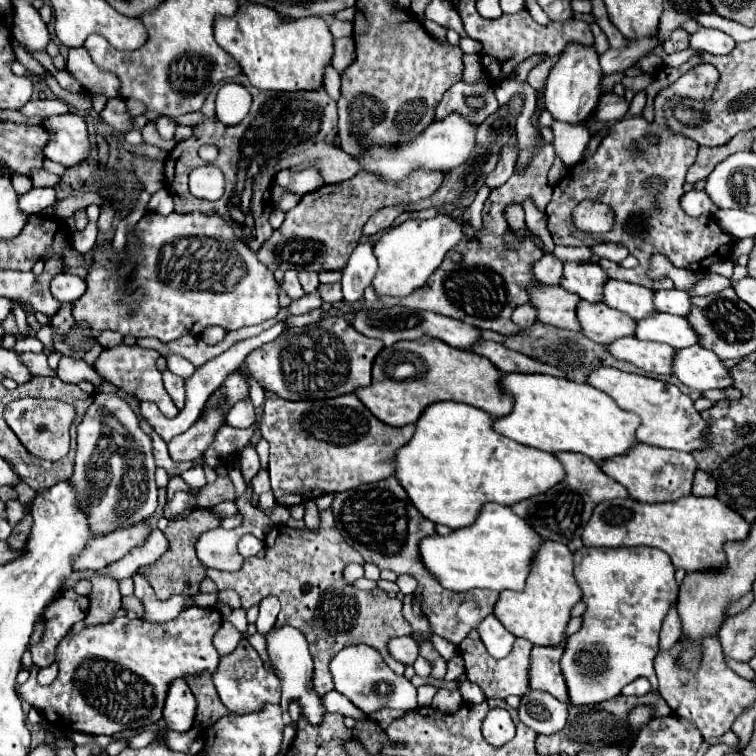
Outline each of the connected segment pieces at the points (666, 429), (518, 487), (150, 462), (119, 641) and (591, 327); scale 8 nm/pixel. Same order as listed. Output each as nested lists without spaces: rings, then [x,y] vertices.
[[[598,367],[588,375],[586,379],[592,387],[604,391],[608,397],[612,397],[620,409],[636,413],[640,417],[640,427],[636,429],[636,439],[648,445],[658,445],[666,449],[678,449],[678,451],[694,451],[706,447],[702,441],[702,435],[706,431],[706,423],[700,417],[700,413],[692,407],[692,399],[684,395],[676,385],[664,383],[660,379],[624,373],[620,369],[612,367]]]
[[[440,401],[428,405],[416,421],[412,439],[404,447],[396,449],[394,459],[394,477],[406,489],[414,507],[432,523],[442,523],[450,529],[472,525],[472,521],[476,521],[476,513],[486,501],[512,505],[516,501],[544,493],[564,479],[564,467],[554,455],[548,455],[546,451],[532,451],[532,447],[520,447],[520,443],[504,439],[504,435],[492,431],[492,417],[488,413],[456,401]]]
[[[98,391],[94,395],[92,405],[84,413],[82,423],[78,425],[78,449],[76,449],[76,463],[74,463],[74,475],[70,477],[70,483],[80,491],[80,501],[84,505],[84,511],[90,517],[90,527],[94,535],[108,533],[122,525],[134,525],[138,521],[148,519],[158,503],[158,487],[154,483],[154,457],[152,457],[152,443],[150,437],[140,429],[138,417],[132,411],[132,407],[118,395],[118,393],[106,393]]]
[[[188,607],[168,623],[146,623],[142,619],[116,617],[112,623],[104,623],[100,627],[86,627],[78,633],[70,631],[56,647],[58,677],[50,685],[42,687],[36,681],[36,667],[32,667],[30,679],[18,689],[20,697],[62,733],[80,731],[88,735],[116,735],[126,729],[146,727],[162,717],[168,685],[176,677],[198,675],[204,669],[210,673],[216,671],[220,655],[212,645],[212,635],[218,631],[220,623],[222,615],[216,609]]]
[[[582,299],[578,303],[576,315],[580,331],[600,345],[634,333],[634,319],[604,303],[588,303],[586,299]]]

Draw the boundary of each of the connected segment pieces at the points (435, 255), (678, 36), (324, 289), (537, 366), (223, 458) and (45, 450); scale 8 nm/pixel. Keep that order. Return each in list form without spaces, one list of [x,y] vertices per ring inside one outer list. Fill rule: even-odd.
[[[438,213],[432,219],[408,219],[384,233],[374,247],[374,255],[378,259],[378,273],[372,281],[372,287],[380,295],[404,297],[414,289],[424,285],[432,271],[436,271],[444,259],[444,255],[464,239],[464,223],[454,215]]]
[[[676,29],[670,39],[662,45],[666,53],[674,53],[674,51],[682,51],[688,47],[688,39],[690,39],[690,33],[684,31],[684,29]]]
[[[330,283],[330,285],[318,285],[316,289],[322,297],[324,303],[336,303],[336,301],[342,301],[342,291],[340,291],[340,283]]]
[[[480,341],[476,349],[472,349],[474,353],[480,353],[484,357],[488,357],[496,369],[500,371],[518,371],[518,373],[550,373],[550,375],[560,375],[564,377],[556,367],[550,367],[550,365],[544,365],[540,361],[534,361],[530,359],[528,355],[522,355],[522,353],[516,353],[516,351],[510,351],[506,349],[504,345],[500,343],[494,343],[494,341]]]
[[[224,425],[218,433],[216,433],[216,439],[214,443],[208,447],[208,451],[204,453],[204,463],[212,469],[220,467],[220,465],[226,465],[228,459],[238,453],[240,449],[244,449],[244,445],[248,445],[250,437],[252,437],[254,429],[248,427],[248,429],[234,429],[230,425]]]
[[[18,399],[18,403],[10,405],[12,409],[4,409],[4,419],[8,427],[16,433],[20,443],[36,457],[58,461],[68,453],[70,447],[70,423],[74,421],[74,407],[62,401],[52,399]]]

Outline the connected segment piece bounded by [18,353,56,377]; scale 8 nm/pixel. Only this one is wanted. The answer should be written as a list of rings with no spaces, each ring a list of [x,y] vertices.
[[[18,353],[20,361],[28,367],[28,371],[32,371],[32,375],[50,375],[54,377],[56,373],[48,367],[46,355],[34,355],[34,353]]]

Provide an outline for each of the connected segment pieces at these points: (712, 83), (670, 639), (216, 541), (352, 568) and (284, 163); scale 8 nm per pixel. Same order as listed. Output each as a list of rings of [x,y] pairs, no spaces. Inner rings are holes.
[[[696,65],[688,73],[684,73],[678,81],[670,83],[656,95],[656,121],[646,123],[642,117],[630,117],[630,119],[620,119],[612,125],[610,133],[604,137],[600,143],[598,151],[588,157],[586,161],[580,161],[574,165],[556,185],[554,185],[554,199],[548,203],[548,231],[554,239],[556,245],[594,245],[598,241],[606,241],[606,235],[586,235],[578,233],[576,225],[572,223],[572,209],[584,201],[600,201],[606,203],[616,219],[614,227],[608,233],[610,241],[624,245],[630,255],[634,255],[640,265],[636,269],[624,269],[624,267],[614,267],[610,261],[600,261],[600,267],[608,273],[612,279],[622,279],[628,283],[638,283],[648,289],[672,289],[672,281],[668,277],[664,279],[650,279],[650,257],[660,253],[672,261],[674,267],[684,267],[696,273],[704,273],[712,263],[728,259],[730,257],[730,247],[736,243],[732,235],[724,233],[718,223],[712,217],[688,217],[680,209],[680,187],[684,187],[684,177],[690,165],[696,159],[698,153],[698,143],[686,135],[674,133],[668,123],[666,123],[666,113],[664,107],[668,101],[682,97],[682,99],[694,99],[694,101],[708,101],[710,95],[716,89],[718,83],[718,73],[714,67],[706,65]],[[654,133],[660,137],[658,145],[650,145],[644,135]],[[640,143],[642,157],[632,153],[632,147]],[[648,177],[664,177],[666,189],[662,193],[652,193],[644,191],[642,183]]]
[[[672,607],[672,613],[666,615],[662,631],[660,631],[660,651],[672,649],[678,639],[680,639],[680,621],[678,621],[676,607]]]
[[[246,517],[246,521],[232,531],[226,531],[224,527],[206,531],[196,543],[198,559],[210,569],[238,571],[244,563],[244,557],[238,553],[236,545],[244,533],[252,531],[254,533],[260,531],[260,523],[256,517]]]
[[[350,563],[350,565],[344,569],[344,581],[346,581],[346,583],[354,583],[354,581],[356,581],[356,579],[360,579],[362,575],[364,575],[362,565]]]
[[[240,73],[236,81],[244,85],[254,97],[252,109],[246,115],[246,119],[234,127],[222,125],[214,115],[216,91],[212,91],[202,107],[206,119],[194,125],[194,135],[190,139],[180,141],[170,151],[170,157],[164,163],[164,177],[166,177],[166,187],[174,197],[176,213],[214,211],[238,233],[238,239],[244,245],[248,245],[252,251],[258,251],[264,239],[272,235],[272,227],[268,221],[268,215],[274,209],[270,191],[272,191],[272,179],[278,171],[292,167],[304,161],[306,157],[306,163],[320,165],[320,175],[324,183],[342,183],[356,175],[362,168],[355,159],[346,155],[336,145],[338,109],[336,109],[336,101],[326,93],[324,87],[320,87],[320,91],[286,93],[286,91],[260,91],[252,87],[252,83],[248,83],[248,77],[244,73]],[[202,143],[214,143],[220,147],[220,155],[214,161],[214,165],[226,177],[226,191],[218,201],[196,199],[188,191],[190,171],[198,165],[204,165],[204,161],[198,157],[198,147]],[[296,155],[300,155],[300,161],[296,159]]]

